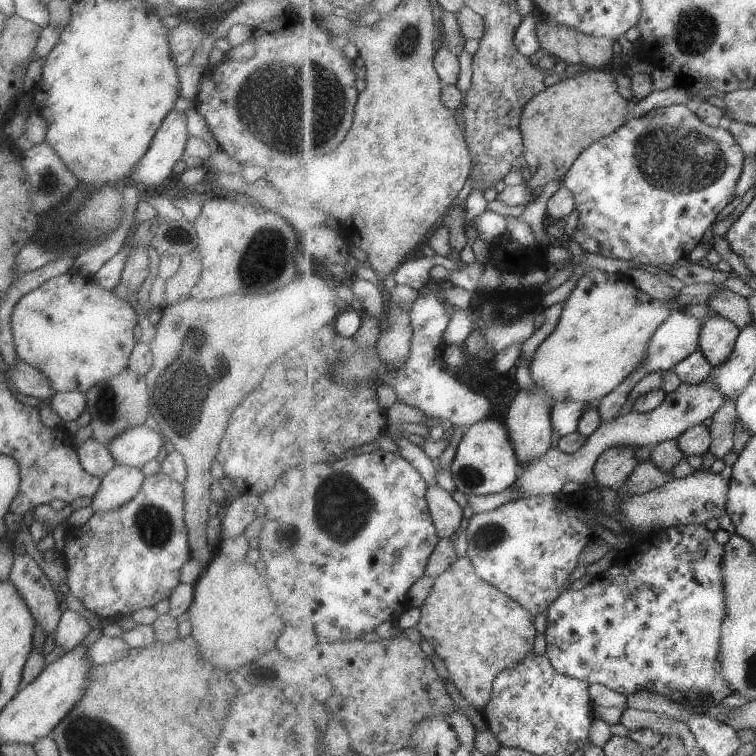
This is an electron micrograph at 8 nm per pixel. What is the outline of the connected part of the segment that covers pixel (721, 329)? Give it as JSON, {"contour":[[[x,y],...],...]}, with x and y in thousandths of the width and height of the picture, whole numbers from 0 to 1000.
{"contour":[[[942,414],[933,422],[926,460],[944,484],[962,480],[974,463],[980,435],[972,426]]]}

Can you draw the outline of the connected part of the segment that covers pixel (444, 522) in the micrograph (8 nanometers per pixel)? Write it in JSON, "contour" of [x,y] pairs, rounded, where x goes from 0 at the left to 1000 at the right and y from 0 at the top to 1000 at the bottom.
{"contour":[[[582,640],[570,643],[565,657],[570,664],[570,676],[583,712],[603,712],[614,690],[614,672],[603,664],[598,652]]]}

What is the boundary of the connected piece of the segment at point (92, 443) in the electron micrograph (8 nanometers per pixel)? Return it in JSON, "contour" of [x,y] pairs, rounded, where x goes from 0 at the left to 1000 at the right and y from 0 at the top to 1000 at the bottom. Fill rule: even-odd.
{"contour":[[[122,577],[104,589],[102,599],[111,622],[132,632],[155,615],[140,590],[134,589]]]}

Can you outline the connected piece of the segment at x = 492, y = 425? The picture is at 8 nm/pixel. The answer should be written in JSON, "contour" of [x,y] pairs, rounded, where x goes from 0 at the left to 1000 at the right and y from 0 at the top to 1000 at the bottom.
{"contour":[[[656,552],[635,557],[618,567],[608,585],[597,620],[607,648],[619,653],[656,653],[667,651],[687,634],[690,611],[676,581],[676,571]]]}

